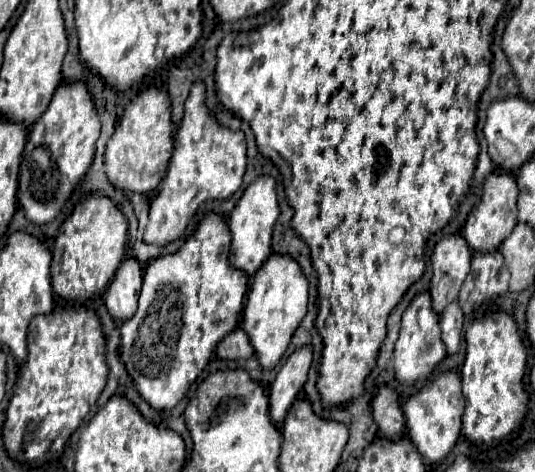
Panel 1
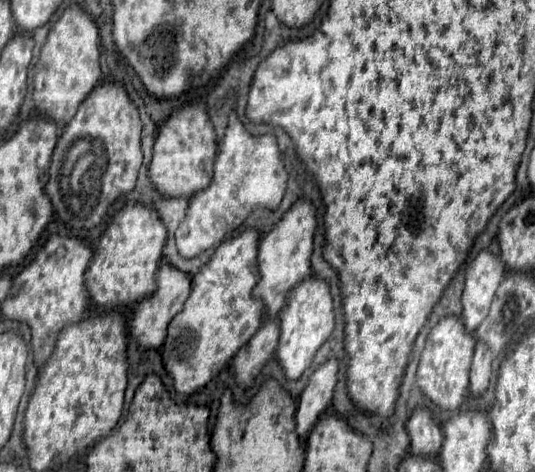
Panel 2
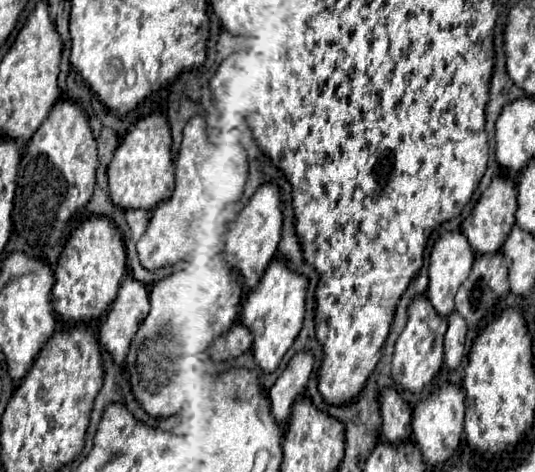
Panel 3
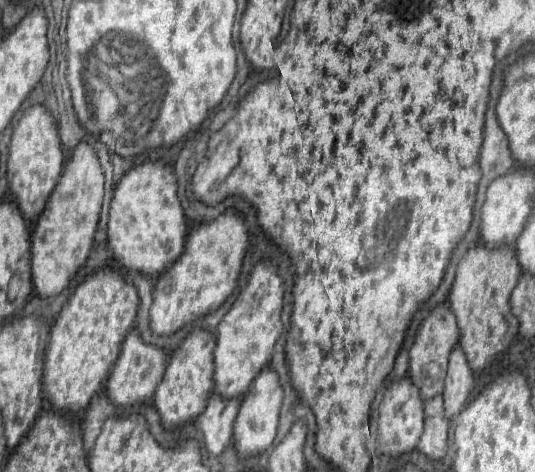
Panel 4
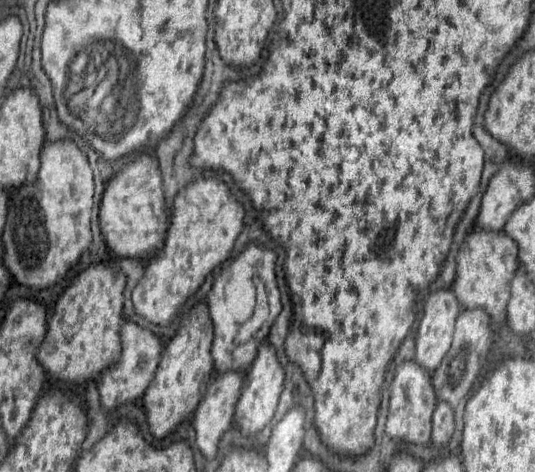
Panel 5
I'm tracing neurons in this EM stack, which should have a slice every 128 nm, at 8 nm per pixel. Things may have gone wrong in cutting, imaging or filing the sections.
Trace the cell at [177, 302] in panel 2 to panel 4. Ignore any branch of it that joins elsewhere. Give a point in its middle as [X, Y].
[139, 370]

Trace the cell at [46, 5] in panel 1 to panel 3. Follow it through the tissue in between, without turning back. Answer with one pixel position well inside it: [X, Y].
[28, 83]

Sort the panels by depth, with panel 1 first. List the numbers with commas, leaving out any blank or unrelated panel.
1, 3, 2, 5, 4

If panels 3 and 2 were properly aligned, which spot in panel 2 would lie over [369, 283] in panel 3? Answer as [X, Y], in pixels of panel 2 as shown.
[401, 285]

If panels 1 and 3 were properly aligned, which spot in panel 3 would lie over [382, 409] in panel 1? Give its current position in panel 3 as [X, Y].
[383, 401]

